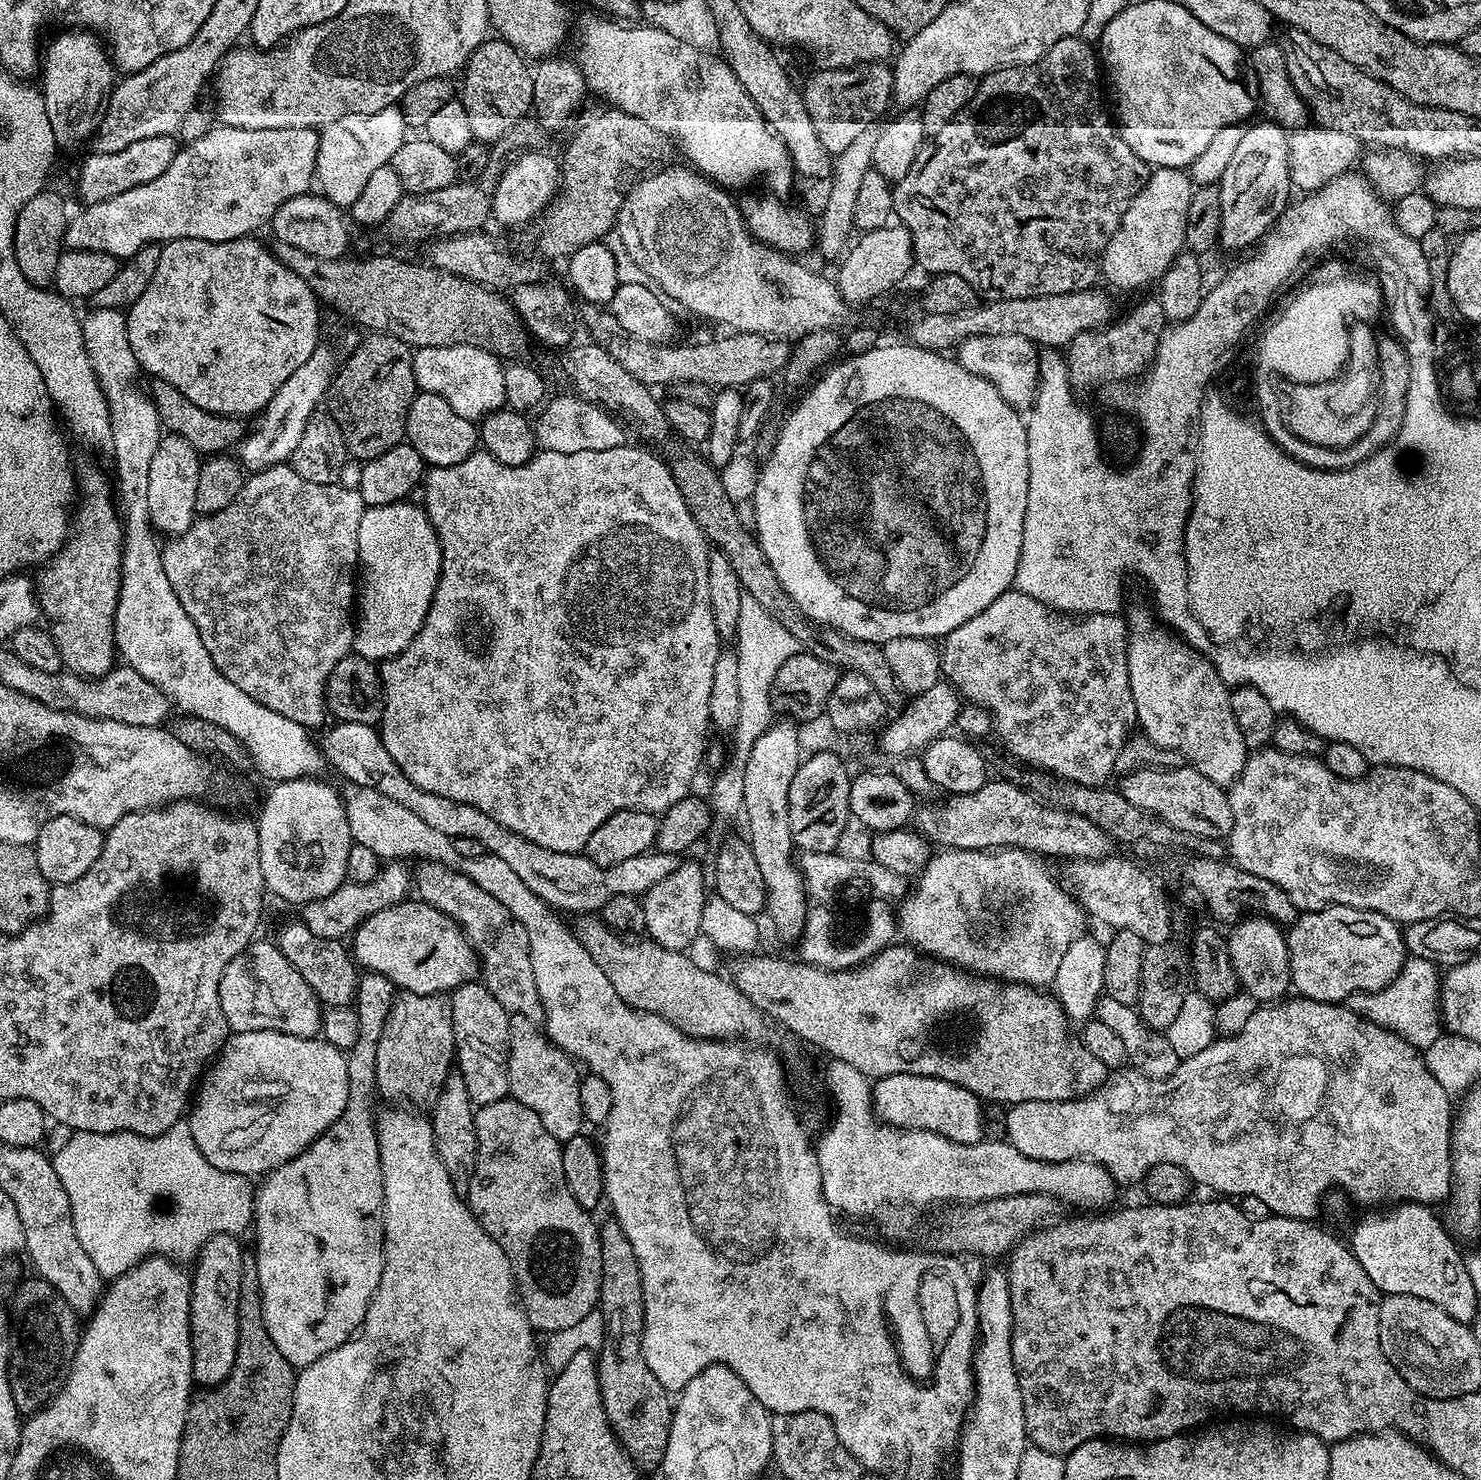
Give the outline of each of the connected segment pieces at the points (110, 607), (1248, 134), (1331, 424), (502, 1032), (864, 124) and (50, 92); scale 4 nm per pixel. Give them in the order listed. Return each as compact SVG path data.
M84 464L81 468L79 465L79 467L75 469L74 475L78 481L78 496L80 501L70 520L70 535L68 539L64 541L64 545L62 545L59 550L50 557L50 559L39 565L37 572L40 573L38 573L37 576L34 576L34 587L36 590L36 601L40 603L43 619L45 621L47 619L49 620L47 623L50 625L50 631L54 638L54 642L62 654L64 668L79 676L95 678L98 676L105 676L105 674L114 667L115 660L112 659L117 659L118 656L116 651L116 607L118 606L118 598L120 597L120 575L122 574L122 558L124 554L124 526L121 513L118 511L117 501L114 499L114 484L110 479L109 473L107 476L107 474L96 464Z
M1275 122L1267 123L1249 123L1245 127L1242 142L1235 150L1230 166L1226 166L1226 174L1222 174L1220 179L1218 187L1222 198L1222 230L1219 243L1221 249L1229 248L1232 252L1238 251L1239 248L1249 247L1248 249L1251 249L1253 245L1267 236L1276 220L1288 207L1290 203L1288 195L1293 195L1294 189L1292 179L1290 179L1290 162L1288 161L1288 132Z
M1354 314L1354 322L1346 328L1346 340L1348 340L1348 356L1344 356L1336 378L1330 380L1310 380L1310 386L1314 388L1298 388L1294 390L1292 398L1292 424L1296 432L1300 432L1311 448L1334 450L1334 454L1349 452L1356 448L1360 439L1370 431L1374 418L1378 414L1378 406L1382 406L1383 390L1385 384L1380 374L1380 347L1389 335L1390 326L1376 328L1372 318L1360 318Z
M469 982L452 989L452 1029L456 1039L455 1063L458 1075L466 1082L468 1098L479 1106L498 1102L508 1096L508 1043L510 1013L490 994L483 982Z
M873 62L855 66L828 66L825 72L816 72L802 88L802 99L810 118L814 122L814 130L818 138L822 138L822 146L826 146L829 154L837 154L846 150L854 138L871 129L875 120L892 104L892 69L887 63Z
M87 30L64 31L68 32L62 33L49 48L47 45L42 56L46 114L61 149L72 148L83 140L91 141L95 137L114 87L114 65L105 45Z

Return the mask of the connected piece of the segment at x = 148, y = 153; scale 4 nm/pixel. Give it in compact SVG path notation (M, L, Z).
M175 135L158 138L142 138L114 154L102 154L93 151L80 164L80 177L76 180L76 192L84 199L85 205L106 202L110 198L118 198L125 190L134 190L134 186L142 186L142 182L154 182L170 162L174 162L178 151L178 140Z

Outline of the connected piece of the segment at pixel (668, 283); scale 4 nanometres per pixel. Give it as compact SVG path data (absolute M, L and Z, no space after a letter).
M683 167L653 171L648 174L653 176L638 181L632 189L629 187L616 216L614 232L620 235L622 252L646 272L651 283L669 301L677 300L686 311L704 320L725 324L728 330L753 332L792 342L814 330L843 329L850 308L844 303L835 283L829 277L827 280L803 268L796 261L799 259L756 240L744 223L737 201L732 201L727 196L729 193L707 176L691 167Z

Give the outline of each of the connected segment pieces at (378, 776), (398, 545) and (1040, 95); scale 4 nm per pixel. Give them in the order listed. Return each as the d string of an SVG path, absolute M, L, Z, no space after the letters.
M336 722L333 725L333 728L325 727L323 729L323 732L325 731L324 737L319 737L318 747L323 752L324 759L330 765L330 768L333 768L336 772L341 772L347 783L370 786L370 790L378 790L378 794L386 794L386 798L394 798L394 802L402 802L402 806L406 806L406 810L418 814L418 818L422 818L422 822L434 826L434 830L438 830L441 834L453 838L457 836L474 838L474 842L478 842L484 847L485 853L504 859L518 873L518 878L522 878L522 882L526 882L526 886L530 886L530 890L534 890L534 894L538 894L538 898L542 898L542 902L549 909L559 910L561 913L599 913L600 908L606 906L606 902L610 902L610 898L618 898L619 896L643 897L645 892L649 892L654 885L662 882L662 878L666 878L666 874L673 872L682 862L680 856L653 850L638 854L634 858L626 858L626 862L618 862L618 866L603 868L593 862L587 854L546 850L542 846L506 830L504 826L494 822L494 818L490 818L488 814L482 814L482 810L478 810L474 806L454 802L450 798L442 798L438 794L430 794L426 790L414 786L414 782L410 782L410 778L406 778L406 774L402 774L402 770L394 762L394 758L390 758L390 750L386 750L379 731L373 725L363 724L362 722Z
M401 502L390 506L365 507L362 514L362 522L358 522L358 554L360 555L360 563L358 565L358 619L354 624L354 652L355 655L373 662L386 661L391 656L396 656L402 650L406 650L406 646L410 646L412 639L420 633L422 622L426 618L426 614L430 610L430 602L434 598L434 590L440 581L442 554L440 553L440 543L436 537L436 531L432 523L428 521L428 514L423 507L419 503L412 503Z
M1079 35L1067 36L1050 50L1038 62L1023 64L1013 68L1000 68L994 73L998 80L992 91L984 94L978 90L974 98L958 113L953 120L946 122L942 130L934 138L936 144L932 153L921 155L916 165L892 189L892 210L895 219L912 235L912 255L915 263L920 264L928 274L958 274L985 301L1009 300L1010 298L1034 298L1035 296L1053 296L1054 294L1070 294L1093 287L1101 275L1100 258L1103 256L1114 230L1122 222L1122 214L1126 214L1130 202L1146 186L1150 175L1150 166L1126 142L1122 142L1120 129L1110 122L1110 112L1104 109L1104 96L1100 93L1102 84L1102 64L1098 52L1089 41Z

